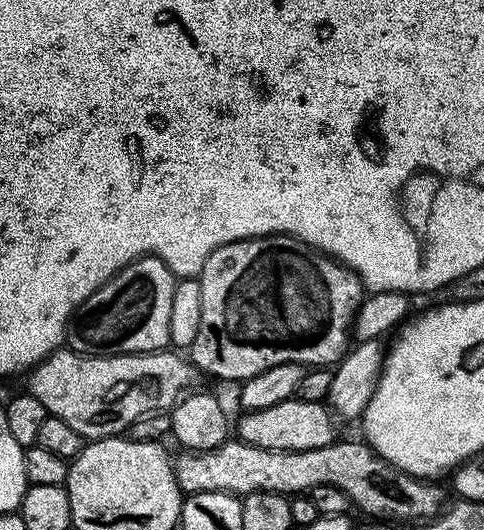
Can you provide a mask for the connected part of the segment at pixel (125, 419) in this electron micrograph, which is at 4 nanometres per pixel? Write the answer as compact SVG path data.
M56 350L35 365L26 377L26 391L52 416L61 418L88 441L102 440L108 436L126 433L137 418L152 412L162 412L175 407L181 394L192 387L197 369L190 359L179 356L175 350L157 352L129 352L121 356L82 356L79 352Z

